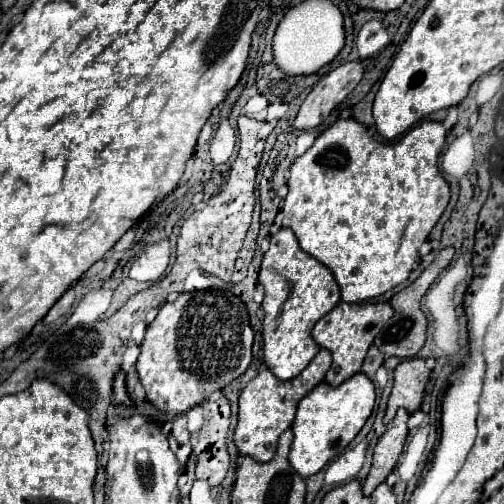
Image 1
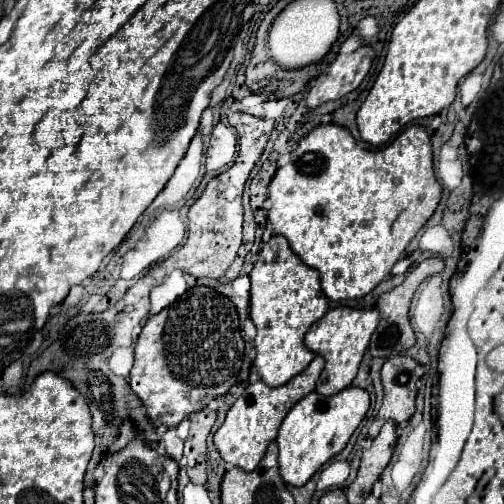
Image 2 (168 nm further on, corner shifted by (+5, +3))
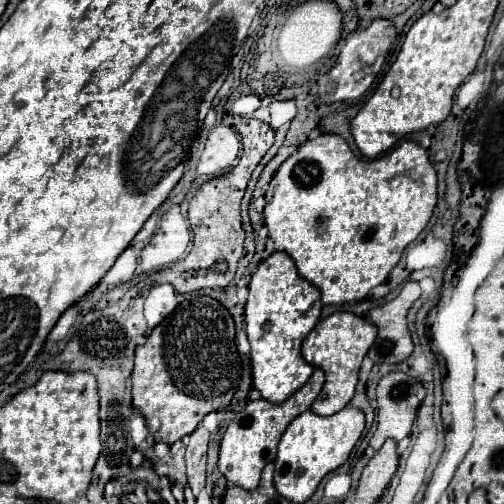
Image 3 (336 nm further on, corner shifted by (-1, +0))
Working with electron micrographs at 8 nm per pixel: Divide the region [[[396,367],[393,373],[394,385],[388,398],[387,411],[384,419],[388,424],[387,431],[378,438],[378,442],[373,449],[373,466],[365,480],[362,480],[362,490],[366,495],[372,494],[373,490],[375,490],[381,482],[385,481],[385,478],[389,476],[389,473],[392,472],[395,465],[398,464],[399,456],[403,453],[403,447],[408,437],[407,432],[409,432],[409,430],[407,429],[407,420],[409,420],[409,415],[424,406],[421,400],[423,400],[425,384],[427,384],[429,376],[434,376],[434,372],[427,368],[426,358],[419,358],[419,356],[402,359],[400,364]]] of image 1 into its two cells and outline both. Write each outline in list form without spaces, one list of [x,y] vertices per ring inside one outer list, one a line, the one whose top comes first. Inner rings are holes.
[[[419,356],[402,359],[400,364],[396,367],[397,368],[394,369],[395,371],[393,373],[394,385],[388,398],[387,411],[384,419],[387,424],[393,421],[394,416],[400,408],[406,408],[407,412],[412,413],[424,406],[424,404],[421,403],[421,400],[423,400],[425,384],[427,384],[429,376],[434,376],[434,372],[427,368],[426,358],[419,358]]]
[[[400,408],[393,421],[388,423],[385,434],[378,438],[373,449],[373,466],[365,480],[362,480],[362,490],[366,495],[372,494],[373,490],[385,481],[385,478],[398,464],[399,456],[403,453],[408,437],[409,415],[406,408]]]

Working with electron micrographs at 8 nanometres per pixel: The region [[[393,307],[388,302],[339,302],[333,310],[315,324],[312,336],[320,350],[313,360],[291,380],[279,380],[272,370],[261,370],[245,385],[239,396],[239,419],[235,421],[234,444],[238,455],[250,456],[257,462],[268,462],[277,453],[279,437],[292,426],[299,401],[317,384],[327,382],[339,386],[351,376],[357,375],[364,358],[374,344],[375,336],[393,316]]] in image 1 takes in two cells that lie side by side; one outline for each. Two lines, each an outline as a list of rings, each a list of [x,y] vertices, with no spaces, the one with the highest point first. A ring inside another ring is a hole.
[[[342,301],[328,314],[321,317],[321,320],[313,328],[312,336],[320,348],[330,350],[332,354],[332,364],[325,375],[324,382],[331,386],[339,386],[351,376],[357,375],[362,368],[370,346],[374,344],[375,336],[390,320],[393,313],[390,301],[377,302],[376,304],[371,302],[347,303]]]
[[[320,348],[317,355],[291,380],[279,380],[272,370],[261,370],[245,385],[239,396],[239,419],[235,421],[234,444],[238,455],[250,456],[257,462],[268,462],[277,453],[279,437],[292,426],[299,401],[317,384],[324,382],[325,375],[332,364],[330,350]]]

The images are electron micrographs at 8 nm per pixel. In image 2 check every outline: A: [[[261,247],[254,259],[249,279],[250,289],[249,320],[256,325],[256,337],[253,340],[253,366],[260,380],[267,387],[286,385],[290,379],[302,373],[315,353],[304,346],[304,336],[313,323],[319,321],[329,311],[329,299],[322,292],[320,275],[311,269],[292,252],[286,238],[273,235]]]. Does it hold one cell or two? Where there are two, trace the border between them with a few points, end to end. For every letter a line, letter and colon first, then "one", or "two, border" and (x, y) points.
A: one

